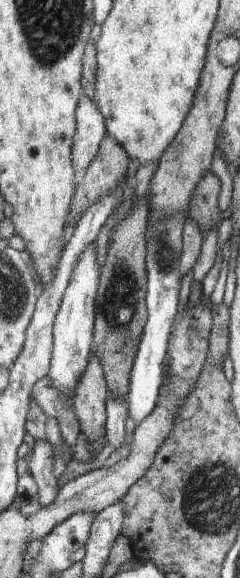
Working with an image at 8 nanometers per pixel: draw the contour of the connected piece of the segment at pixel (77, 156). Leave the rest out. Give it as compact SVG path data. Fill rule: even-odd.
M81 95L76 109L77 133L73 139L72 161L80 175L88 168L98 152L101 140L106 136L104 117L96 101Z

